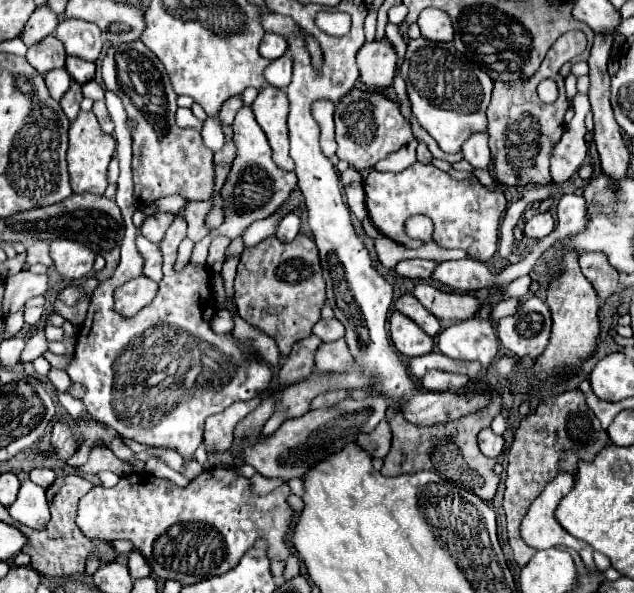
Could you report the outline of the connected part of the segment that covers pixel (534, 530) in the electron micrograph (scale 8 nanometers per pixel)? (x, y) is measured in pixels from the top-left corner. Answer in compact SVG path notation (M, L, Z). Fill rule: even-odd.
M558 473L558 477L554 477L554 479L544 487L544 493L540 493L540 495L534 499L534 503L530 505L530 511L526 513L526 517L524 517L524 521L522 521L522 527L520 527L520 535L522 535L522 539L524 539L530 547L534 547L534 549L572 547L572 549L578 551L578 555L582 557L582 561L584 561L584 565L590 569L590 573L596 573L596 571L594 571L596 565L594 565L594 561L592 561L592 547L590 547L588 543L584 543L584 541L572 537L572 535L556 521L556 517L554 517L554 511L556 511L560 499L572 489L572 485L574 485L574 477L572 477L570 473Z

